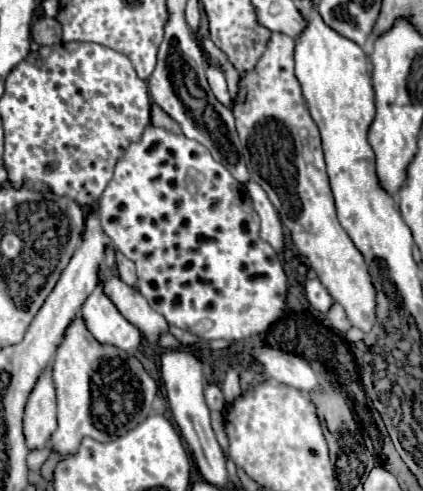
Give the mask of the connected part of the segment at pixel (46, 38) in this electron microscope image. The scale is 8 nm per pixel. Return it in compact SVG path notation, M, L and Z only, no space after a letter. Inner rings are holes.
M41 17L31 27L31 37L37 45L55 45L61 41L61 25L55 17Z

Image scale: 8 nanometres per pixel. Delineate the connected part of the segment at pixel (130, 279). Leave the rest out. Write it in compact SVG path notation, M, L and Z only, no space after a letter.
M117 251L117 271L119 271L119 277L121 277L125 283L135 285L135 281L137 281L135 265L133 265L133 261L125 259L125 257L123 257L119 251Z

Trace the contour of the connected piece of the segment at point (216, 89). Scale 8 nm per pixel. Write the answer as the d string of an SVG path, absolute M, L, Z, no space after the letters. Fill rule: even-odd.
M209 65L207 67L207 81L211 85L213 95L219 99L219 103L223 103L225 107L229 107L231 105L231 97L227 93L227 81L225 81L223 71L217 65Z

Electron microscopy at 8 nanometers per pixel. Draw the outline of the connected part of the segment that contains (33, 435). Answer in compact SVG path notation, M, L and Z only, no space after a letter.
M45 367L39 375L29 401L25 405L23 429L29 449L41 449L47 445L49 435L57 429L55 419L55 385L53 385L53 367Z

